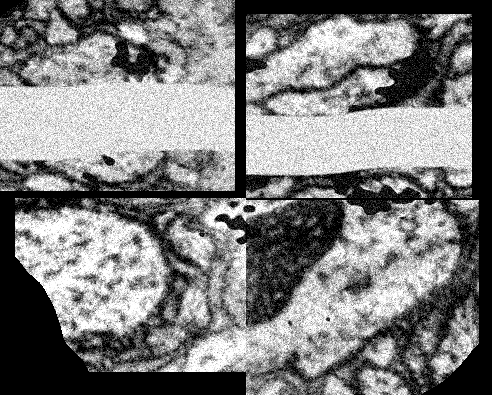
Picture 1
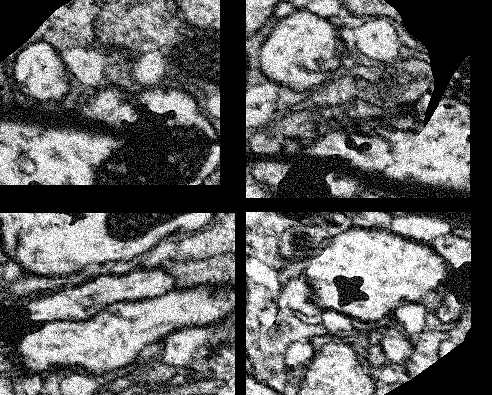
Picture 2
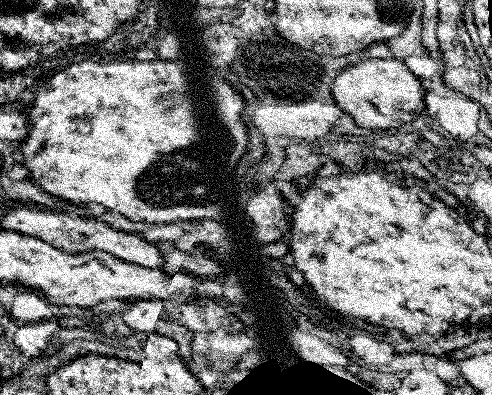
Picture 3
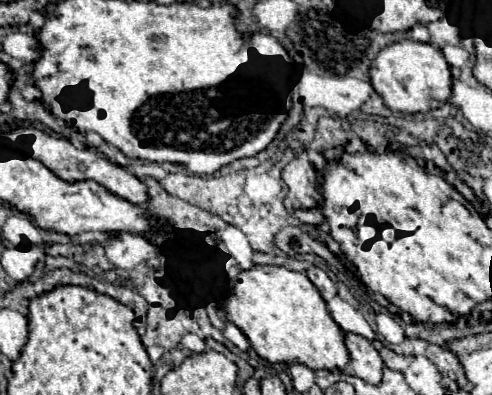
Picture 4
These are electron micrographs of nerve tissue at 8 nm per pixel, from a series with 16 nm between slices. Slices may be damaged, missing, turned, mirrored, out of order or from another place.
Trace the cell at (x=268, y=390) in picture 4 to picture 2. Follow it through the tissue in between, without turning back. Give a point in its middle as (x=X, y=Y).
(x=398, y=349)

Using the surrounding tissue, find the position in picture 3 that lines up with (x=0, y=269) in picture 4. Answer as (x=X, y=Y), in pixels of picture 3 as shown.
(x=14, y=349)

